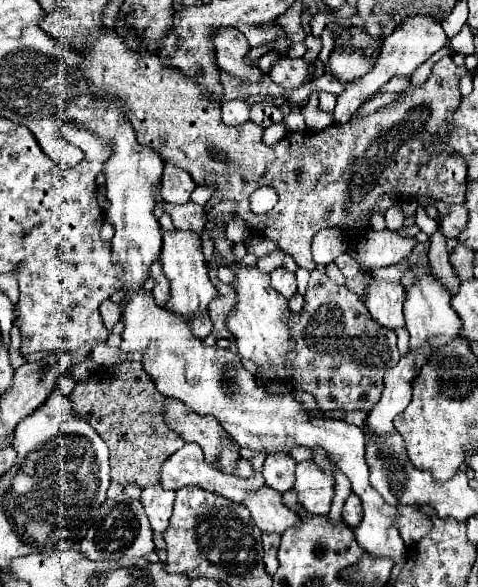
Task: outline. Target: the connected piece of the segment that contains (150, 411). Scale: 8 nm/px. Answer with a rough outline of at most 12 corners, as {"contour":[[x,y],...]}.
{"contour":[[141,361],[99,367],[71,395],[105,439],[111,481],[161,481],[185,441]]}

